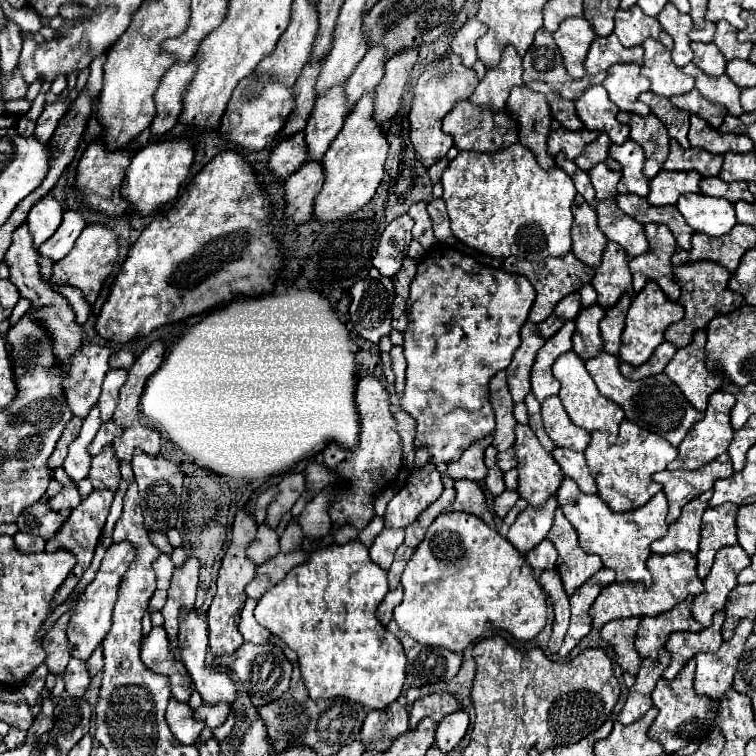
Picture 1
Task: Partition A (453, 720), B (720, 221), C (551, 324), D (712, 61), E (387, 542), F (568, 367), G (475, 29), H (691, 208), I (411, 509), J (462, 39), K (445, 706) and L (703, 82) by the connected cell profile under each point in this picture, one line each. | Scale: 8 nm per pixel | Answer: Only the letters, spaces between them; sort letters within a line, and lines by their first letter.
A
B H
C
D
E
F
G J
I
K
L

